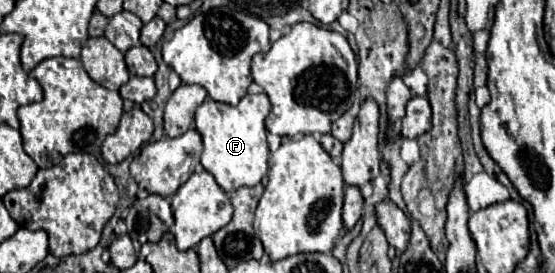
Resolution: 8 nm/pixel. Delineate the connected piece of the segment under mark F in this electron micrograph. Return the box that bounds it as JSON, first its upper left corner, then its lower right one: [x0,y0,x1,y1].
[195,94,271,190]

